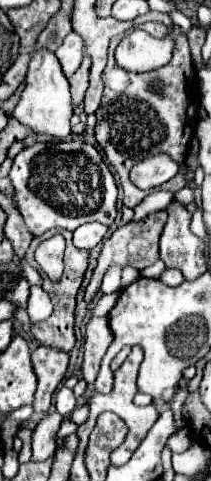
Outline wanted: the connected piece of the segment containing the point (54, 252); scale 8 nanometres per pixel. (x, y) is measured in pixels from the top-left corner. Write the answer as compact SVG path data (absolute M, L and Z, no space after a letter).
M61 233L49 237L43 241L35 251L35 261L41 265L41 269L49 275L51 281L59 281L63 273L63 251L65 251L65 239Z

